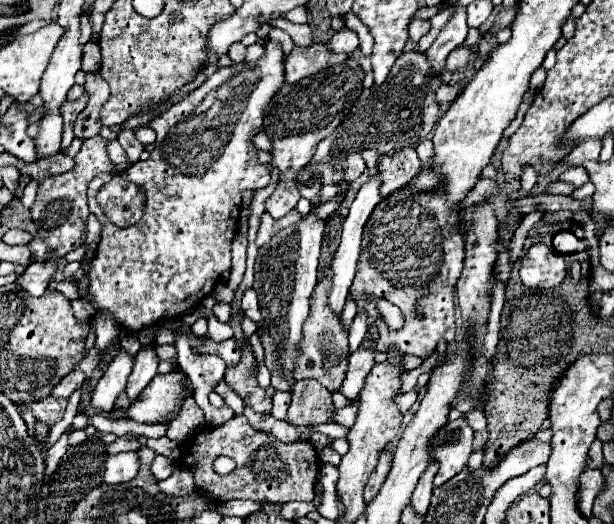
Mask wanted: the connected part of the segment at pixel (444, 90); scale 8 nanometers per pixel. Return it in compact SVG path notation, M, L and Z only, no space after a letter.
M459 82L459 84L455 84L455 86L449 86L449 84L443 84L439 90L437 90L437 102L439 104L443 104L443 102L453 102L457 96L459 96L459 92L461 92L461 84L463 82Z

